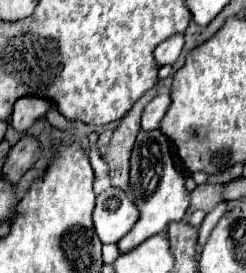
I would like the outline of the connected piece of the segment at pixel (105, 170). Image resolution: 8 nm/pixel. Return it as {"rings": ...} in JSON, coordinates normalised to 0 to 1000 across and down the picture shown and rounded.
{"rings":[[[370,487],[370,495],[362,495],[362,516],[370,516],[370,560],[362,560],[362,582],[370,582],[370,612],[378,612],[378,626],[386,626],[386,648],[443,641],[443,604],[402,575],[402,560],[394,560],[394,546],[386,546],[394,487]]]}

